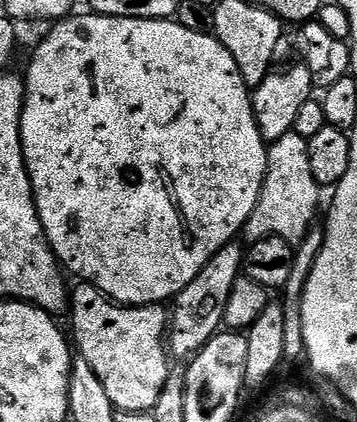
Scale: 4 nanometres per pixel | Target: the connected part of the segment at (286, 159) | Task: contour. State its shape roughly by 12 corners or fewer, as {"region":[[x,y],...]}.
{"region":[[307,139],[270,144],[248,240],[297,245],[314,224],[321,189]]}

